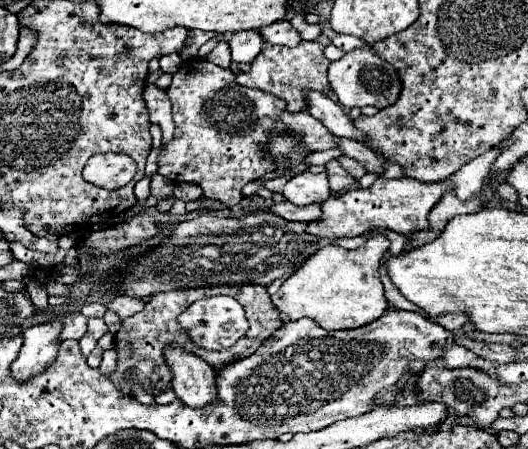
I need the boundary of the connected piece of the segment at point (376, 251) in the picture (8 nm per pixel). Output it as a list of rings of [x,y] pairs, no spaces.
[[[371,233],[357,249],[327,245],[315,251],[271,297],[273,305],[291,321],[311,317],[323,329],[357,329],[379,319],[387,309],[383,283],[379,279],[379,261],[389,249],[383,233]]]

